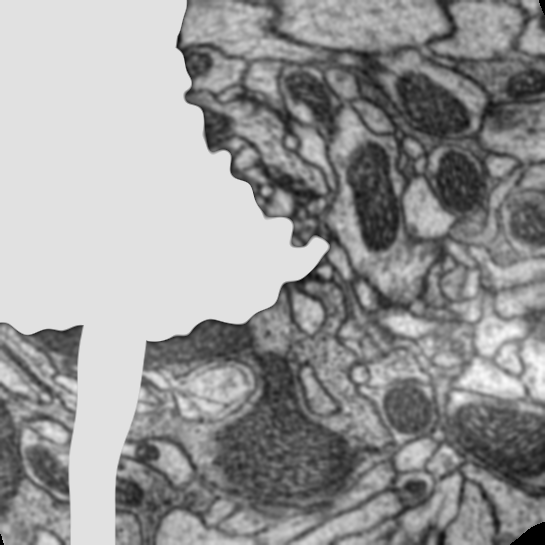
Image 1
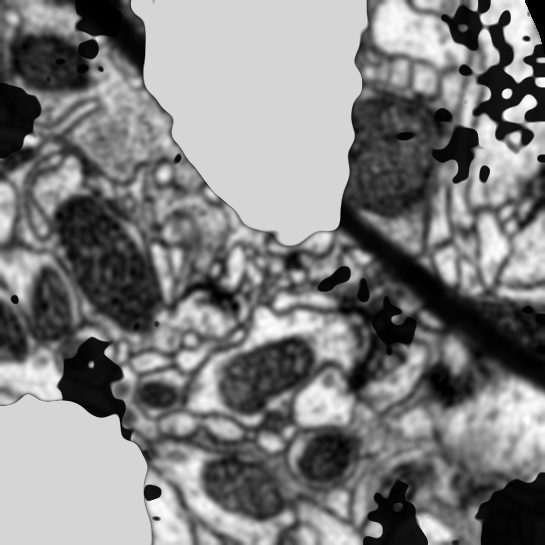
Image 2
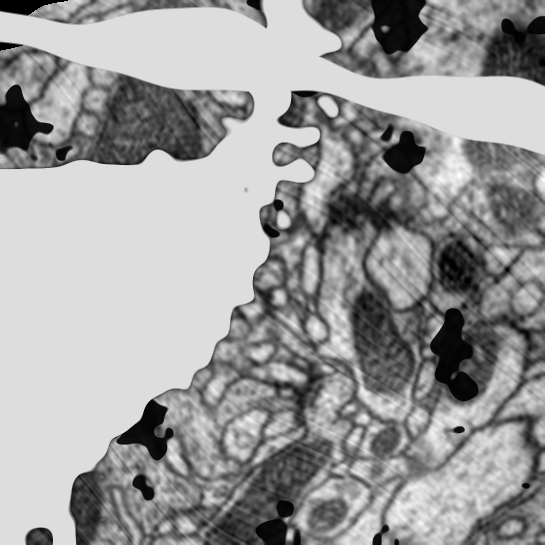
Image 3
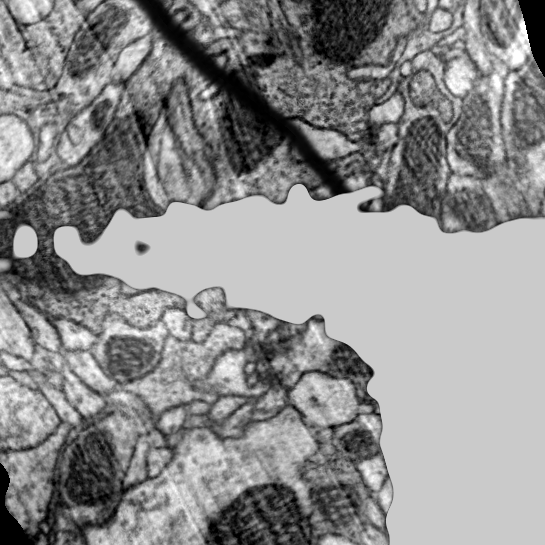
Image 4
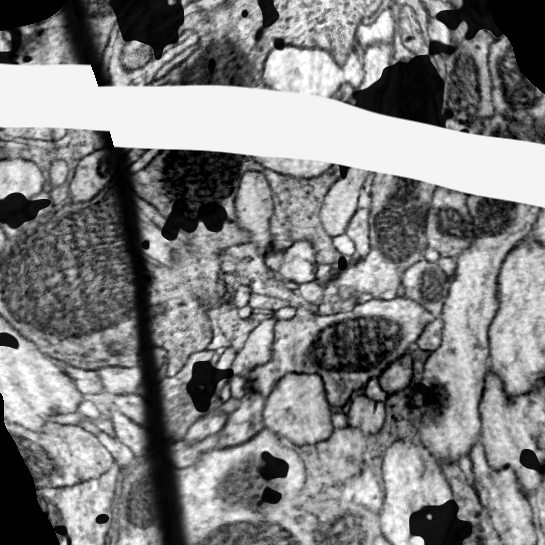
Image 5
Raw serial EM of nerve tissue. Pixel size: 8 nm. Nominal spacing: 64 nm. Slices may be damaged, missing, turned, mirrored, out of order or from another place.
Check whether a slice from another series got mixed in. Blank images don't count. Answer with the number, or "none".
none

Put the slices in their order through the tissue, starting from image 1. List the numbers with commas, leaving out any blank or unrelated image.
1, 2, 3, 4, 5

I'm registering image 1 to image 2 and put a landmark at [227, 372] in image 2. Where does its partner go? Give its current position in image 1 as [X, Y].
[349, 157]

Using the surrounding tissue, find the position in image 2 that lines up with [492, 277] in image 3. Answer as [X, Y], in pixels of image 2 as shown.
[319, 496]

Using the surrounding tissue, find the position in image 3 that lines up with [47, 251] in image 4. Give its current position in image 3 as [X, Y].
[151, 124]

